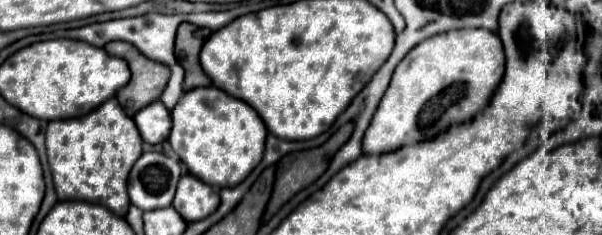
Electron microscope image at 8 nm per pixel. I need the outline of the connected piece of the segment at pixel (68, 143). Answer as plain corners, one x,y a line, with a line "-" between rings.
115,97
87,113
87,117
49,121
45,145
59,201
79,199
99,203
119,217
127,215
127,177
133,163
143,153
143,139
135,121
123,113

